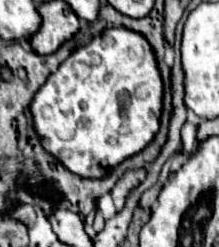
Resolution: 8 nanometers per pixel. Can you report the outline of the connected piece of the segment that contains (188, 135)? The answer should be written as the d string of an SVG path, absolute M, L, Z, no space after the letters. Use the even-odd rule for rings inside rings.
M188 121L184 127L182 127L182 153L188 155L194 151L194 141L196 141L196 131L198 131L198 125Z

